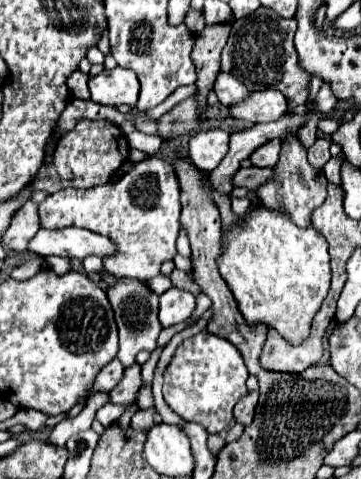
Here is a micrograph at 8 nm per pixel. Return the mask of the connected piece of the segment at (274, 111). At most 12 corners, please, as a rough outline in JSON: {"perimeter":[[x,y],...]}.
{"perimeter":[[277,89],[249,93],[229,115],[249,123],[277,121],[285,97]]}

